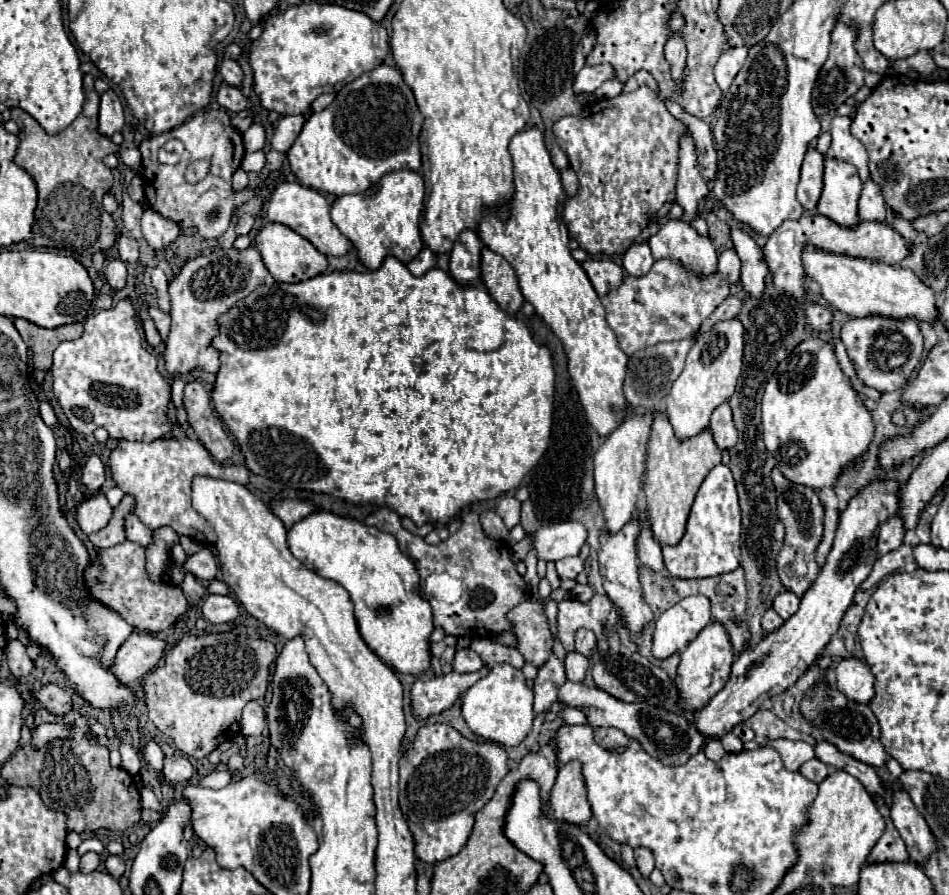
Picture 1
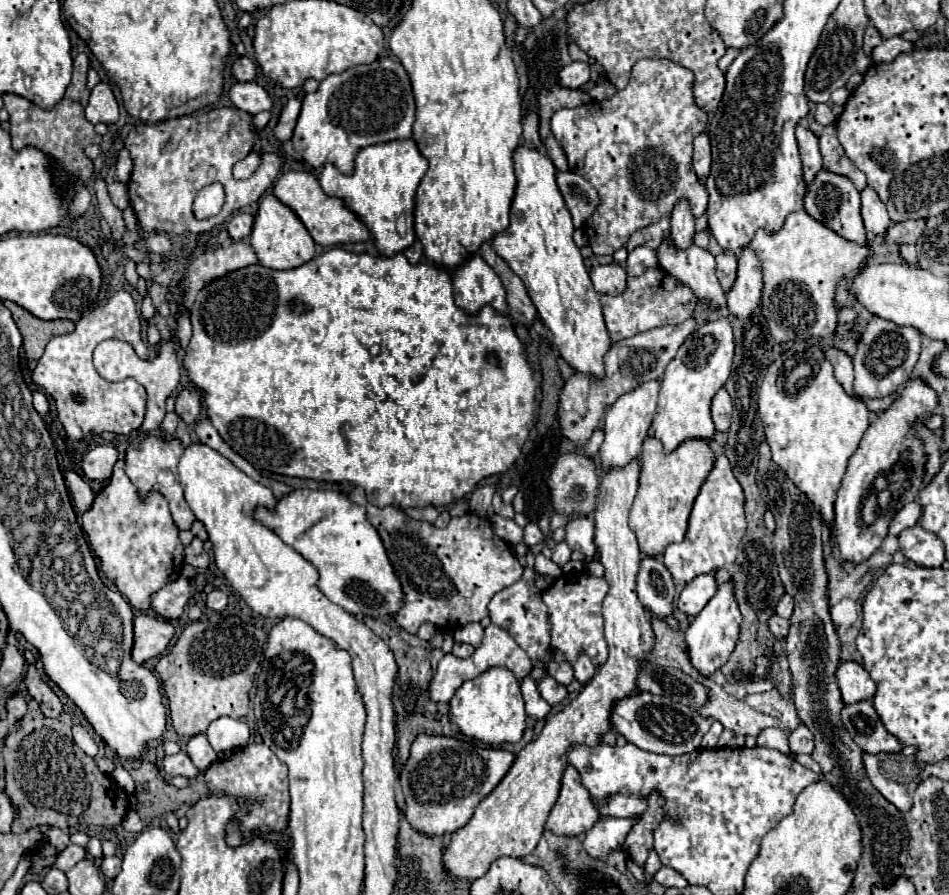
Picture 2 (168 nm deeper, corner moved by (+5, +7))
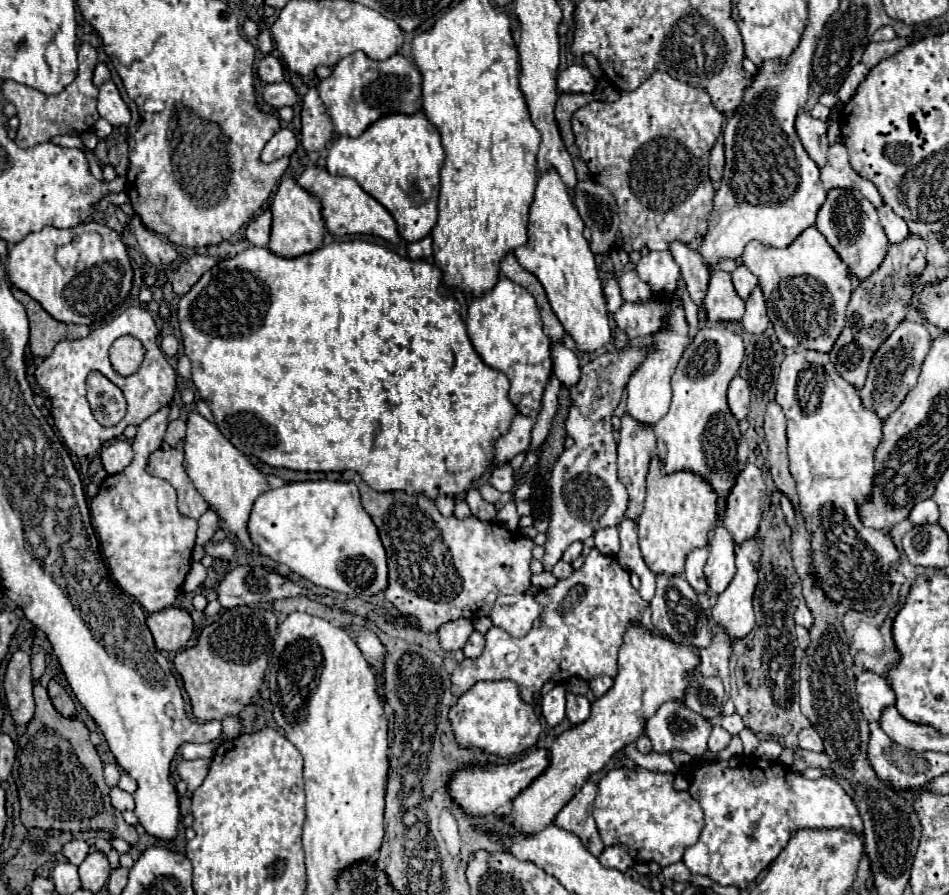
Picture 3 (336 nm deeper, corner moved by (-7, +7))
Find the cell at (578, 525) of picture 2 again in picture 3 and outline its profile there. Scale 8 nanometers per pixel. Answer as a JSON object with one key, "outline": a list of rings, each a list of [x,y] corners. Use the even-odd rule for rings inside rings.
{"outline":[[[604,527],[598,529],[594,533],[594,547],[608,557],[614,557],[620,549],[620,541],[618,541],[618,527]]]}

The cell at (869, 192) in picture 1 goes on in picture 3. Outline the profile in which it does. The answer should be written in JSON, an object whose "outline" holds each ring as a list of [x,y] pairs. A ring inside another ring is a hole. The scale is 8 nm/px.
{"outline":[[[886,203],[878,209],[878,217],[880,217],[880,225],[884,227],[890,243],[900,243],[900,241],[904,241],[904,237],[908,237],[906,221],[902,217],[898,217]]]}

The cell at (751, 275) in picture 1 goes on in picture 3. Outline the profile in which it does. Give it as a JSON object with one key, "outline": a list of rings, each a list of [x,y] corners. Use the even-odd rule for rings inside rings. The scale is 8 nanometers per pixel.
{"outline":[[[758,285],[750,293],[750,297],[746,299],[746,313],[742,317],[742,327],[748,333],[762,333],[762,331],[766,331],[768,323],[770,323],[770,319],[766,315],[764,295],[762,295],[762,289]]]}

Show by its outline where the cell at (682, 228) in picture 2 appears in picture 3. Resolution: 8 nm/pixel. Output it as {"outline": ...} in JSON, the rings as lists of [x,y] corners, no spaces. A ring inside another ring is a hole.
{"outline":[[[672,241],[670,253],[682,271],[682,279],[688,287],[690,297],[694,299],[696,305],[700,305],[700,301],[704,299],[704,289],[708,285],[708,273],[710,273],[700,251],[692,249],[690,245],[686,245],[682,241]]]}

